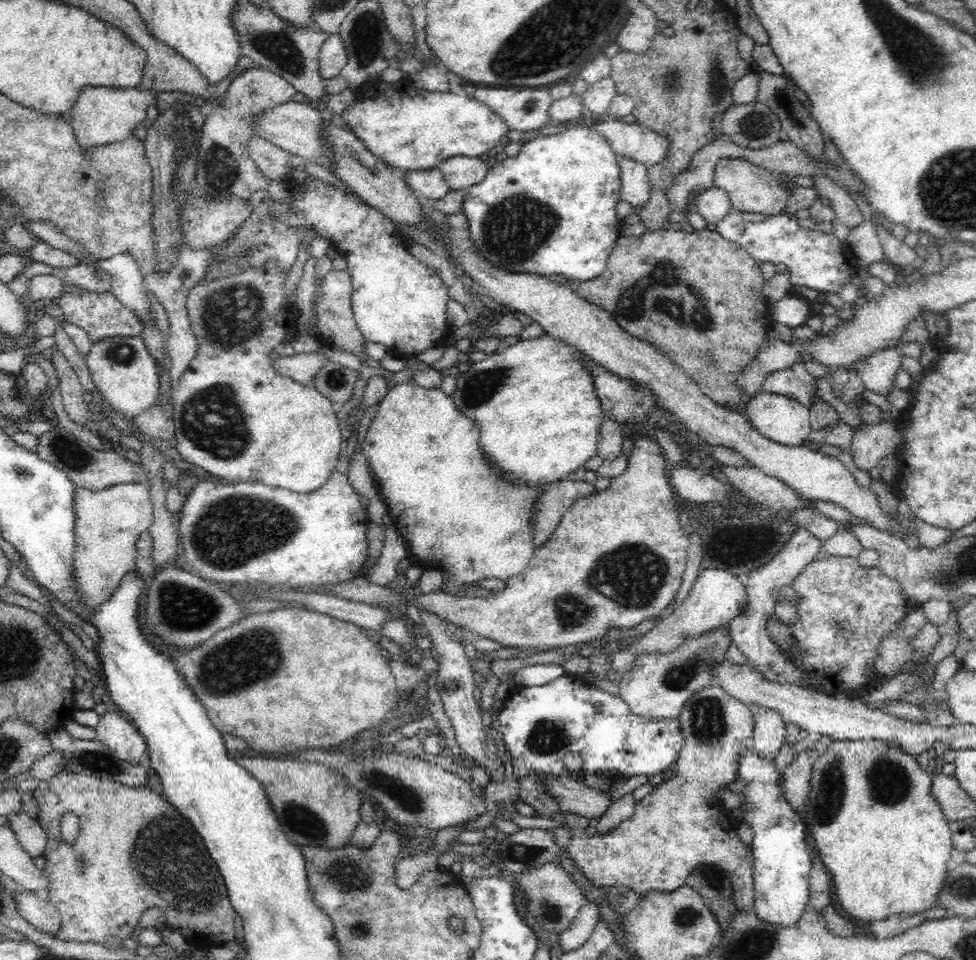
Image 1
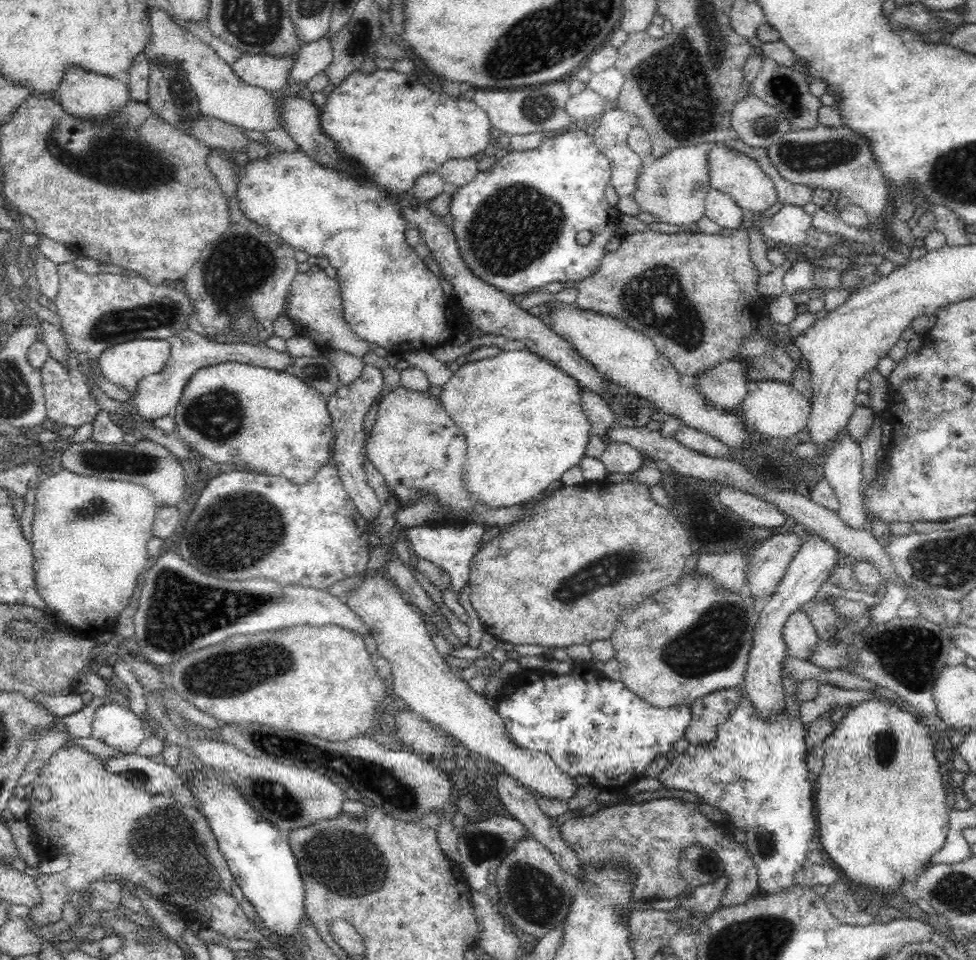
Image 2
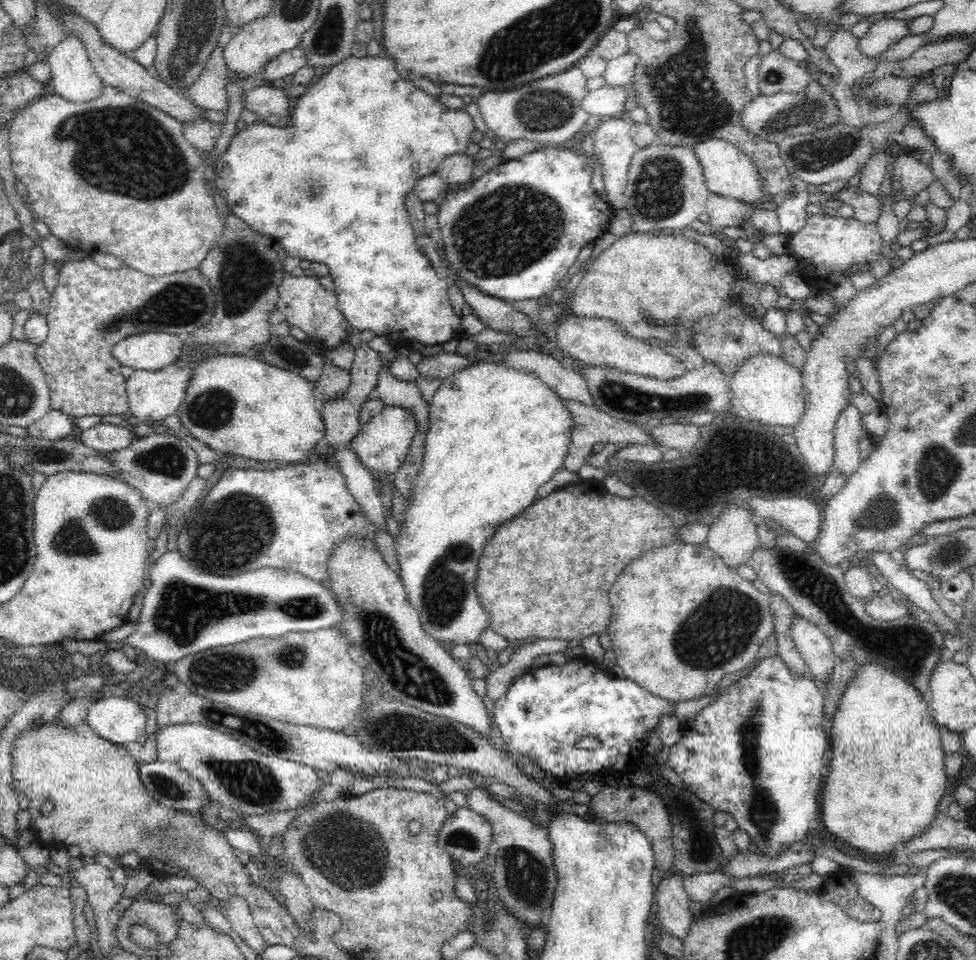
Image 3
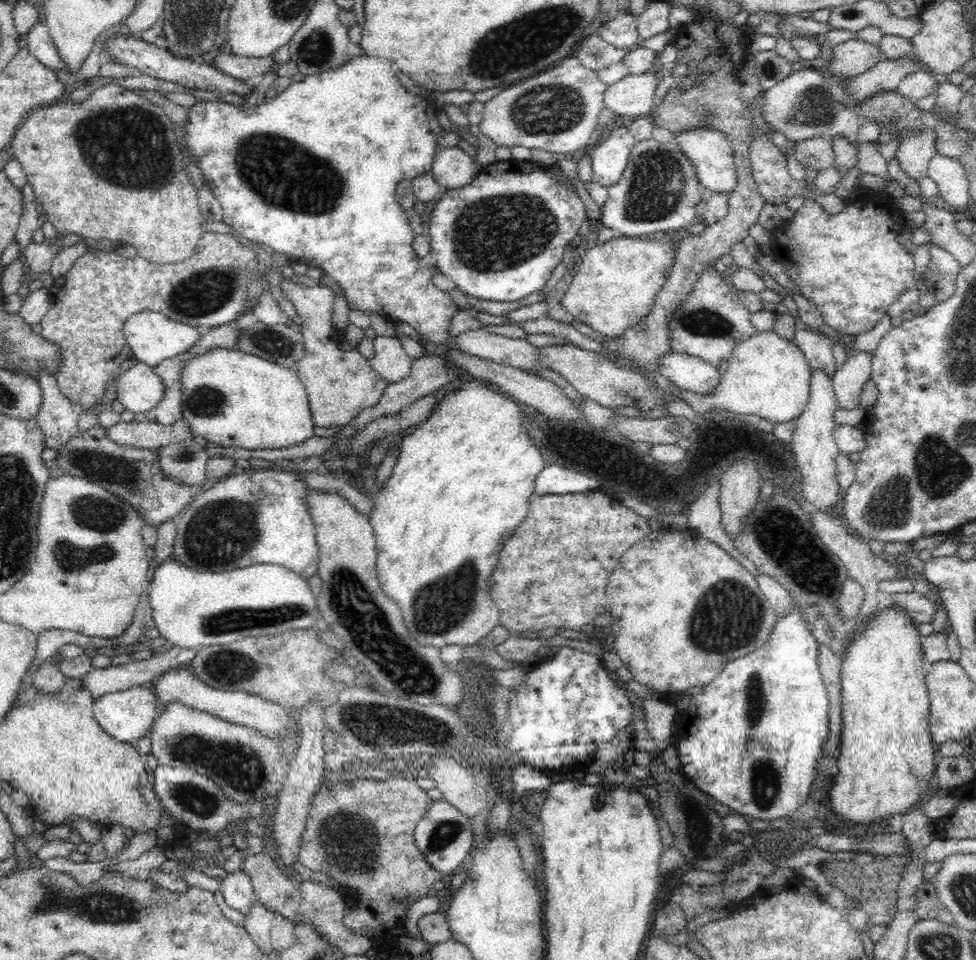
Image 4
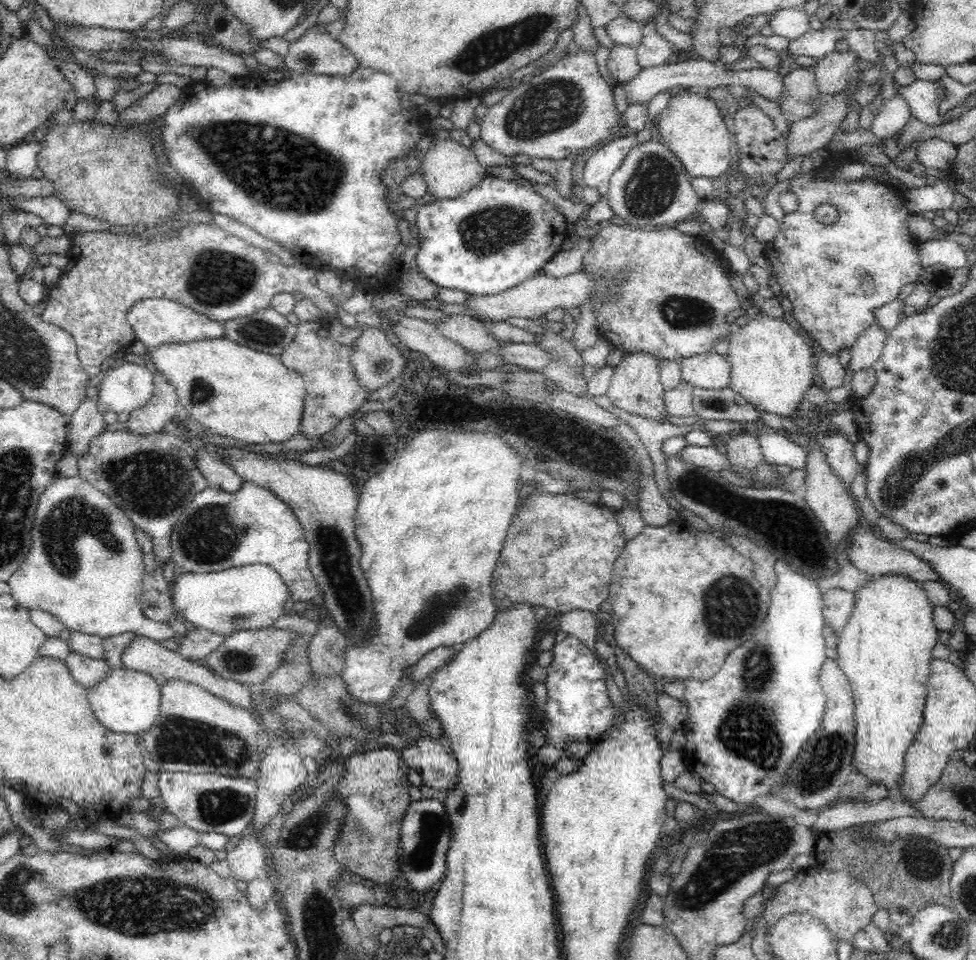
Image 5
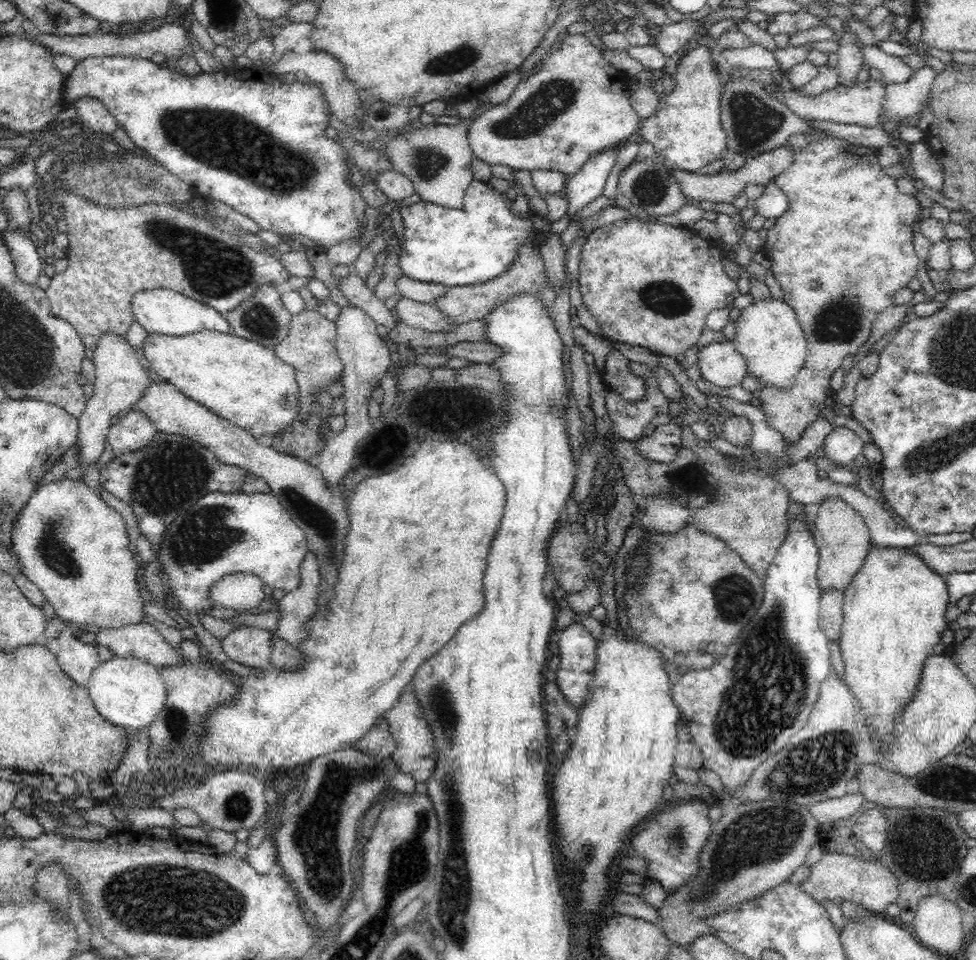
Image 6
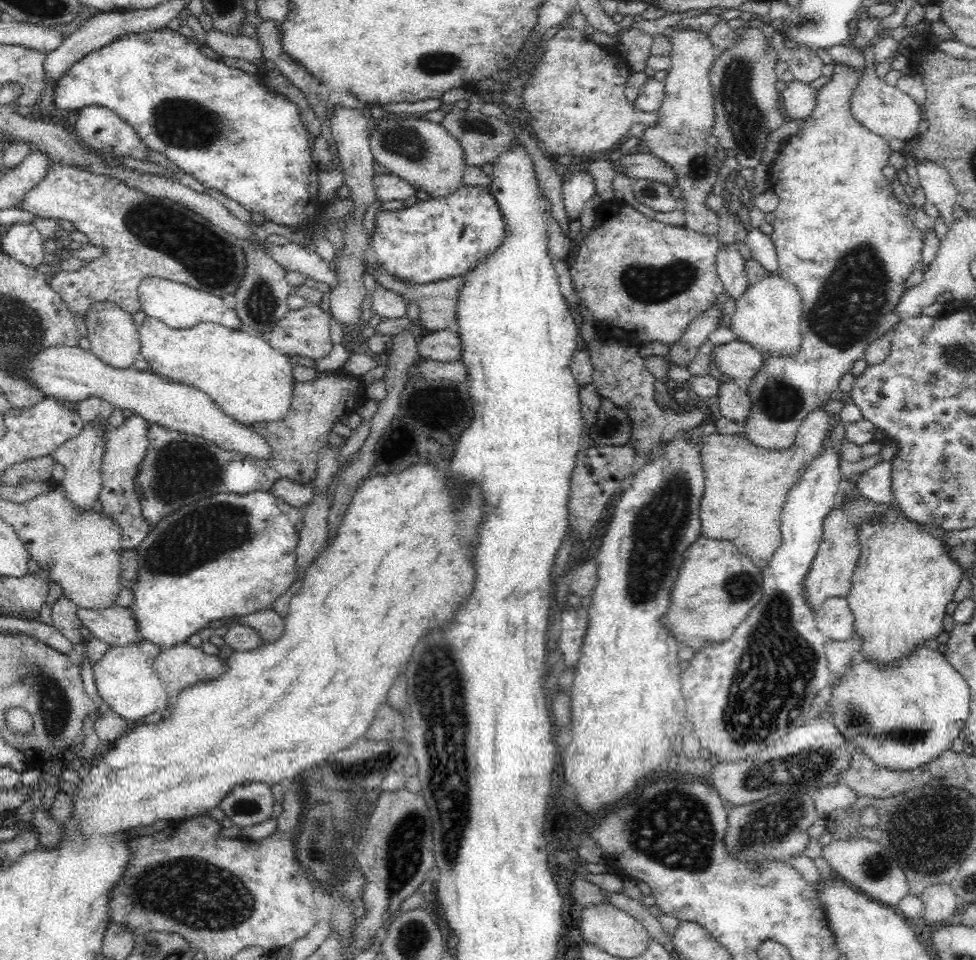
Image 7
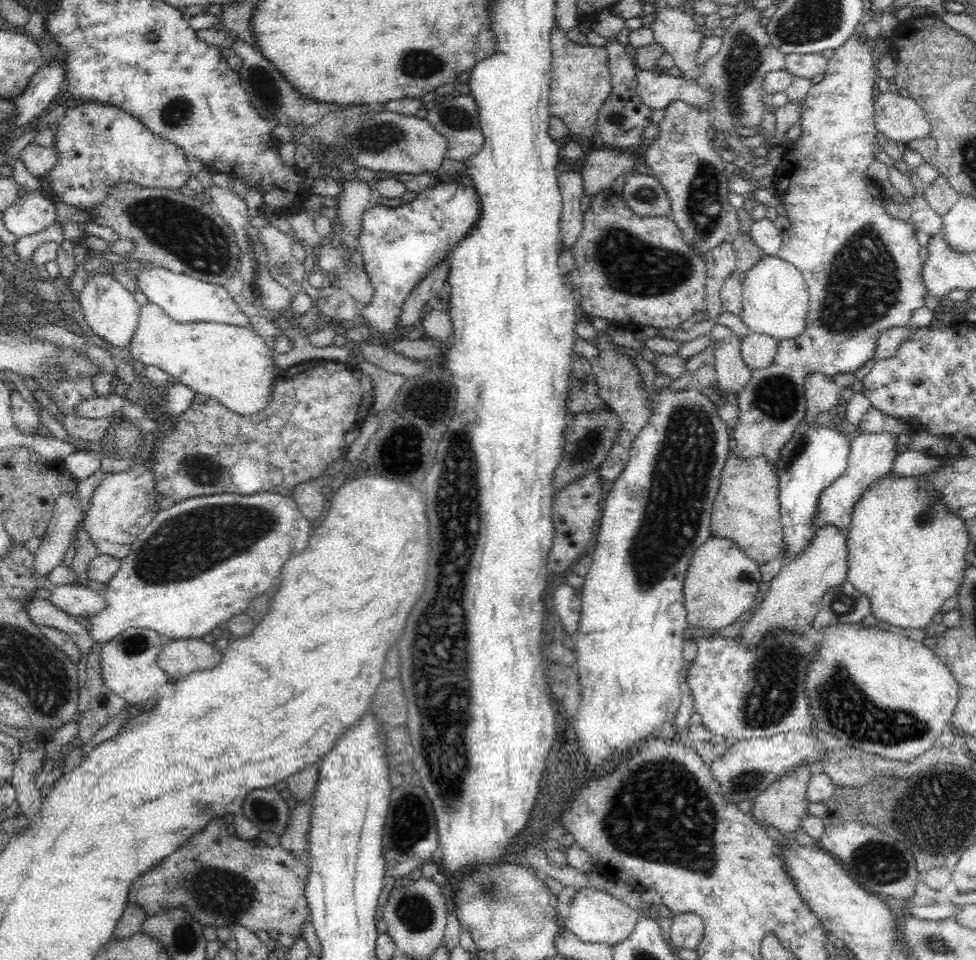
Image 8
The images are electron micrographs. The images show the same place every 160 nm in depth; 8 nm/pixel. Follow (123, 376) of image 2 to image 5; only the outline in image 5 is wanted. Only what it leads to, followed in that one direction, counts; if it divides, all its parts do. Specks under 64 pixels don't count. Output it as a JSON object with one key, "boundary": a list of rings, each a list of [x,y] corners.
{"boundary":[[[168,299],[139,300],[128,309],[127,321],[134,331],[135,340],[145,346],[148,352],[147,357],[156,347],[165,344],[188,344],[194,341],[225,337],[225,330],[221,323],[212,321],[206,315],[200,315],[200,313]]]}

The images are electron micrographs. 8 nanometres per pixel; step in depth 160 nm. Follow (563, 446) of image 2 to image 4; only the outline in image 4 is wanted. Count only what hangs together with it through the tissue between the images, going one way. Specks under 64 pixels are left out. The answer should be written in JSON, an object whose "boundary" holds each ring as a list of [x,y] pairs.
{"boundary":[[[470,378],[468,382],[460,384],[456,388],[456,392],[442,397],[428,419],[404,436],[400,450],[394,452],[394,454],[398,454],[398,460],[394,464],[394,472],[392,472],[390,480],[386,482],[384,489],[376,494],[376,502],[373,503],[369,523],[372,525],[376,536],[376,547],[378,547],[376,570],[378,578],[380,578],[381,590],[384,590],[402,608],[407,629],[416,639],[416,642],[420,644],[442,648],[442,646],[451,644],[466,647],[481,643],[499,622],[500,613],[492,600],[490,579],[488,578],[494,570],[494,564],[498,562],[498,556],[503,550],[504,542],[512,536],[516,526],[528,514],[529,498],[534,494],[537,475],[548,466],[542,453],[538,452],[538,448],[530,440],[530,428],[534,426],[530,418],[532,417],[522,411],[521,404],[518,404],[516,400],[510,396],[506,398],[501,391],[492,390],[488,386],[488,382],[484,380]]]}

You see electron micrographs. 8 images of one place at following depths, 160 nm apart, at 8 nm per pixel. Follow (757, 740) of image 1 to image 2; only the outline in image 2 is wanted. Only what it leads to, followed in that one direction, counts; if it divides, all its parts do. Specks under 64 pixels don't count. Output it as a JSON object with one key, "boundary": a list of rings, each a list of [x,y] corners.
{"boundary":[[[806,533],[804,546],[794,556],[788,565],[781,583],[777,586],[776,594],[768,600],[763,610],[758,614],[758,621],[754,634],[752,634],[752,646],[747,660],[747,670],[743,679],[742,688],[750,699],[756,715],[762,717],[762,721],[773,721],[778,715],[785,712],[785,695],[783,678],[781,673],[781,660],[786,656],[786,643],[783,639],[783,626],[789,614],[802,611],[803,606],[814,599],[816,592],[830,572],[836,566],[838,552],[828,542],[817,535]]]}

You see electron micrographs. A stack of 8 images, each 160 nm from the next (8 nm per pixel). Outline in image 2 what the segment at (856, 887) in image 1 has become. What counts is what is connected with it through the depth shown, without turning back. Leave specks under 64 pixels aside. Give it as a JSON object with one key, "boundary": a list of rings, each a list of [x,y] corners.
{"boundary":[[[868,700],[858,703],[852,710],[846,714],[846,717],[840,722],[837,728],[828,735],[823,742],[824,756],[822,756],[822,767],[817,776],[818,788],[815,793],[814,806],[818,814],[818,829],[816,834],[819,836],[822,848],[830,857],[830,860],[836,864],[838,870],[846,875],[852,885],[859,886],[868,892],[873,900],[889,900],[894,896],[899,896],[902,886],[907,882],[907,878],[917,878],[921,873],[929,868],[933,856],[938,854],[946,842],[946,836],[949,829],[948,814],[946,806],[946,791],[942,774],[940,773],[939,762],[936,761],[935,751],[938,749],[936,742],[928,735],[928,730],[922,724],[918,723],[912,713],[906,709],[900,710],[894,702],[882,700]]]}

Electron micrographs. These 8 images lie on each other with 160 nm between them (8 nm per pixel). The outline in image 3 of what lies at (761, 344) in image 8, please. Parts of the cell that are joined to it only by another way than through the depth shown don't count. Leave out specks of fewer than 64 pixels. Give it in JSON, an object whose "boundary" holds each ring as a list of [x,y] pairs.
{"boundary":[[[569,312],[567,319],[561,321],[559,329],[559,348],[568,356],[578,358],[587,365],[662,380],[675,379],[682,375],[682,363],[675,357],[666,353],[661,347],[630,336],[613,320],[586,318]]]}

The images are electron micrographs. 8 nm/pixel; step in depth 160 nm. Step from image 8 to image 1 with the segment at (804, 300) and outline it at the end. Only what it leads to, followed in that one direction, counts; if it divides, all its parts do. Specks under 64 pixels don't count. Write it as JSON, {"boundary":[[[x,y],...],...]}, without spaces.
{"boundary":[[[762,390],[749,398],[745,416],[753,430],[777,444],[803,446],[804,442],[809,440],[811,433],[809,410],[801,406],[796,399],[786,398],[780,394],[771,394]]]}

